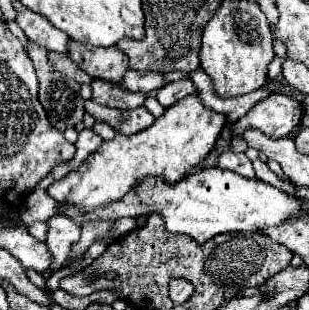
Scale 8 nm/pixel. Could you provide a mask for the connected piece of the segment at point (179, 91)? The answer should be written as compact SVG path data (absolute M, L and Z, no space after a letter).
M183 78L183 80L179 80L179 82L165 84L165 86L157 92L157 100L159 100L159 104L161 104L163 108L169 108L169 106L173 106L175 102L179 102L181 98L185 98L185 96L189 96L189 94L193 94L193 92L197 92L197 88L195 88L195 84L191 82L191 78Z

